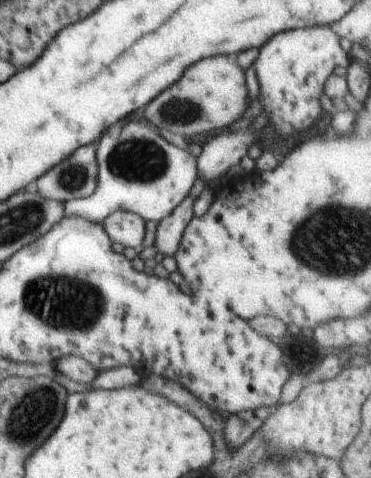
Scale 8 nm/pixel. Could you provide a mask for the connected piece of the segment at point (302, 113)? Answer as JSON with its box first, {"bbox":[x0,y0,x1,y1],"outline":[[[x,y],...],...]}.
{"bbox":[254,27,350,135],"outline":[[[312,27],[312,29],[294,29],[286,33],[274,35],[262,49],[254,63],[256,75],[258,75],[260,100],[264,105],[264,112],[269,116],[269,123],[276,129],[286,131],[288,135],[294,131],[302,131],[312,125],[322,113],[319,106],[319,96],[323,93],[324,84],[338,65],[348,67],[350,55],[344,52],[340,46],[340,37],[330,27]]]}

